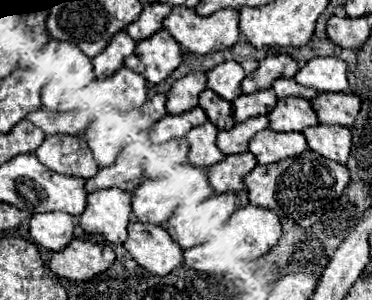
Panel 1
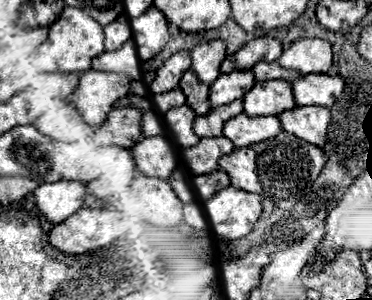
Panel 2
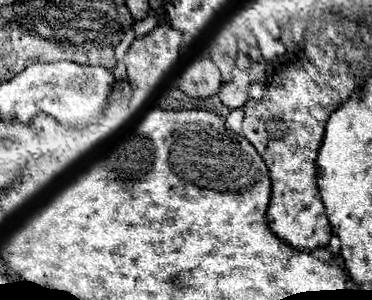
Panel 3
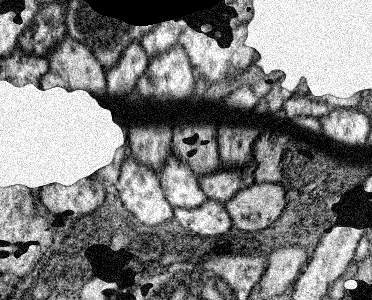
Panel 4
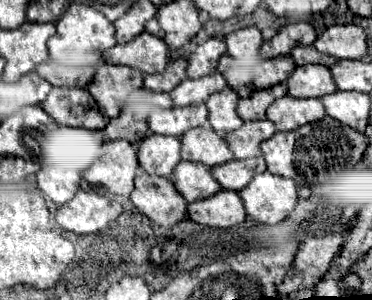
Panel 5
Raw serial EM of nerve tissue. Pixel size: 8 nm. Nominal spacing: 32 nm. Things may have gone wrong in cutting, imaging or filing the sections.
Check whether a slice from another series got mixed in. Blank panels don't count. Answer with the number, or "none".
3

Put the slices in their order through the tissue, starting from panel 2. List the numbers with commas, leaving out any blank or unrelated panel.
2, 5, 1, 4

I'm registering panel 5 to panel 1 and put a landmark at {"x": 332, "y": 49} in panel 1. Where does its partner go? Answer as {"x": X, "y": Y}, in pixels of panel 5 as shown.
{"x": 353, "y": 17}

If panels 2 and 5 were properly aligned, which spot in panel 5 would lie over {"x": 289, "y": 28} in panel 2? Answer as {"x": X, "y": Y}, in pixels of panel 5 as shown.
{"x": 320, "y": 15}

